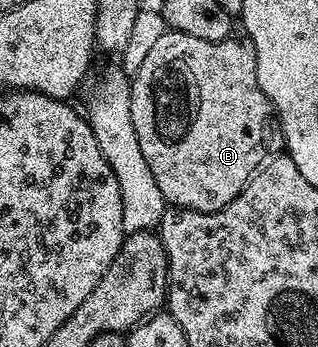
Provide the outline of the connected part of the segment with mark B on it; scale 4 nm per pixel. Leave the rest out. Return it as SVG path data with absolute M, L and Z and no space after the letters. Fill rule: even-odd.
M165 31L150 45L150 50L142 57L134 77L130 81L130 98L132 99L132 127L136 127L136 139L140 139L140 151L144 159L148 159L148 168L152 171L152 179L156 179L156 187L160 187L160 195L164 195L167 206L180 209L195 209L211 213L220 211L224 206L230 205L236 195L250 181L250 178L266 164L271 155L277 154L283 148L284 142L278 127L278 118L274 115L274 105L258 85L256 75L256 51L254 45L248 39L234 41L209 41L208 39L196 39L196 35L179 33L177 31Z

